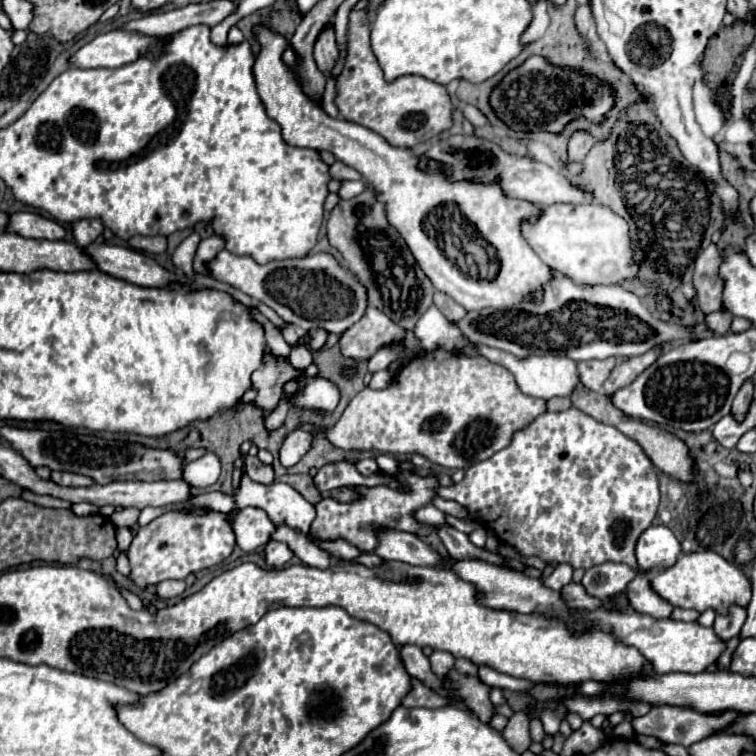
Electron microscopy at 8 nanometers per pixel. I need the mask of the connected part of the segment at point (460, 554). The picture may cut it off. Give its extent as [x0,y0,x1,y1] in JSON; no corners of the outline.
[437,524,503,564]

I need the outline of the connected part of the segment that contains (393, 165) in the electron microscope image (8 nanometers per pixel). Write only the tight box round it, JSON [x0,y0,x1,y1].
[253,24,551,310]

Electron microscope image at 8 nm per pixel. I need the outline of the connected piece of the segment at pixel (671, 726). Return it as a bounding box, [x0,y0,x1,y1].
[631,706,737,748]

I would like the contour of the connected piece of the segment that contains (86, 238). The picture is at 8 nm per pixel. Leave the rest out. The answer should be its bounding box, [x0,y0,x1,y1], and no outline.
[71,220,103,248]

